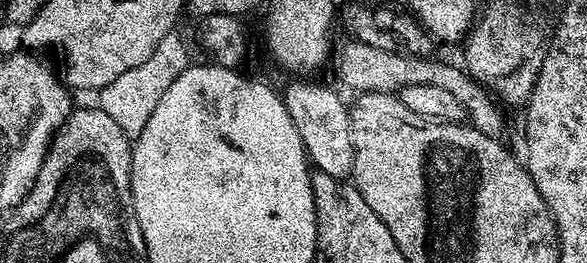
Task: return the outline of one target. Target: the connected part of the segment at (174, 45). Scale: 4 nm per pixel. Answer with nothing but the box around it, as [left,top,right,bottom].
[98,32,190,140]

